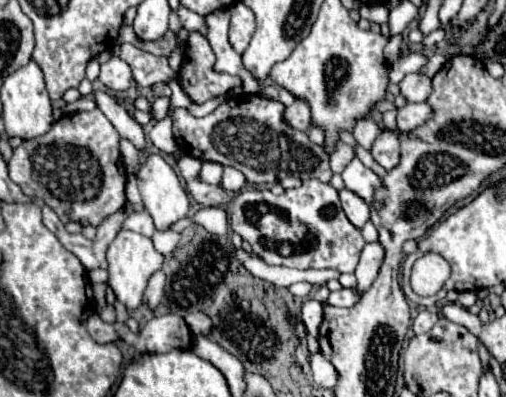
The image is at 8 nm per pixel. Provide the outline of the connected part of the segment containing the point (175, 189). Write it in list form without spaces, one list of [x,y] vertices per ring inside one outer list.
[[[146,155],[142,161],[142,169],[136,177],[138,177],[140,195],[144,199],[144,207],[150,213],[150,217],[154,219],[154,225],[158,231],[168,231],[176,221],[180,221],[188,215],[188,207],[190,207],[188,193],[180,185],[180,179],[174,173],[174,169],[160,155]]]

